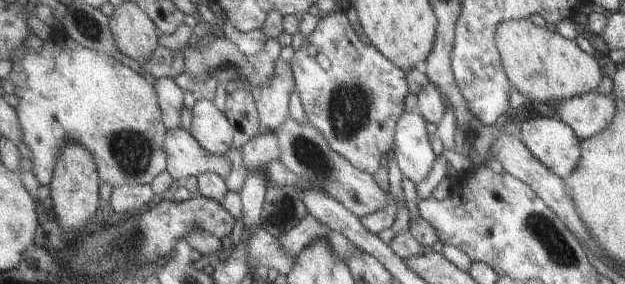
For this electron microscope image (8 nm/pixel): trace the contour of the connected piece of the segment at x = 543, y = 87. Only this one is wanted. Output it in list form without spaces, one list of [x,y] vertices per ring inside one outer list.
[[[527,18],[507,19],[497,24],[493,42],[497,49],[502,69],[511,88],[518,90],[527,100],[554,104],[564,98],[579,96],[595,90],[601,80],[601,58],[581,51],[574,39],[566,39],[557,31],[537,26]]]

